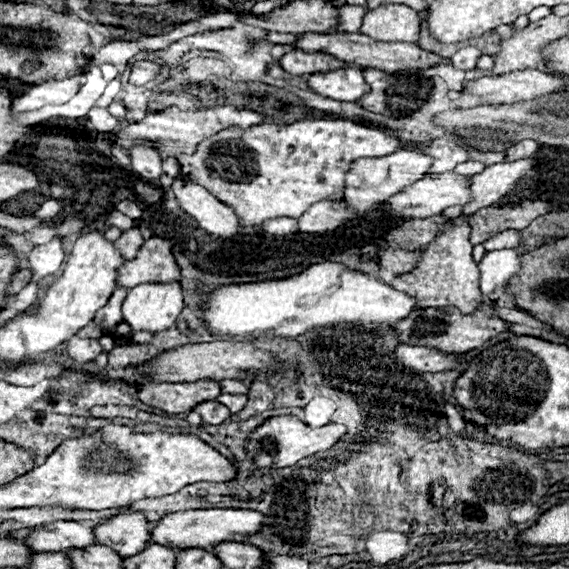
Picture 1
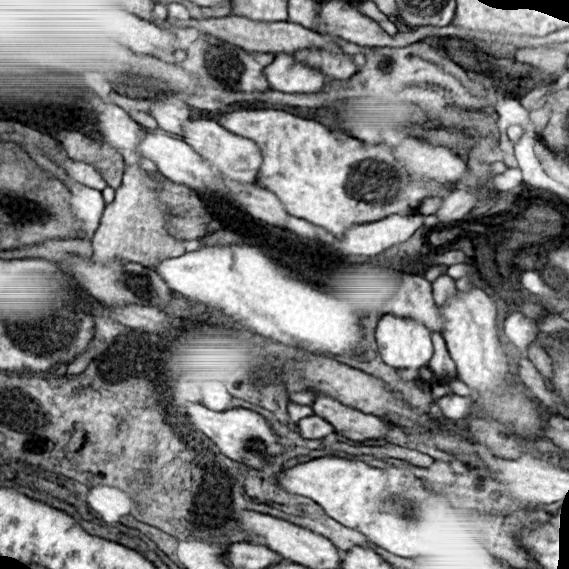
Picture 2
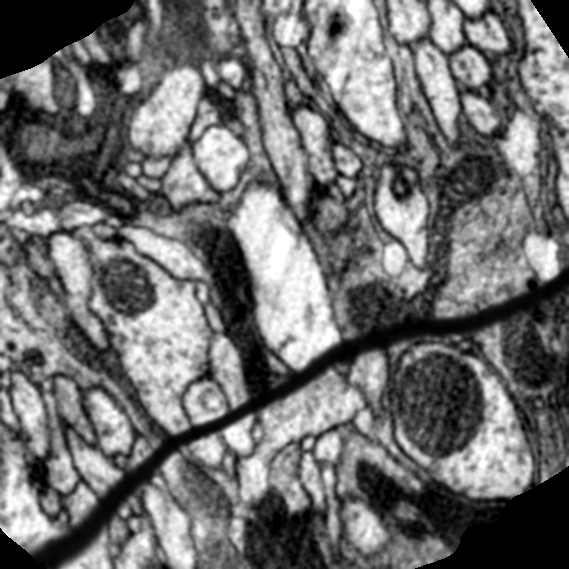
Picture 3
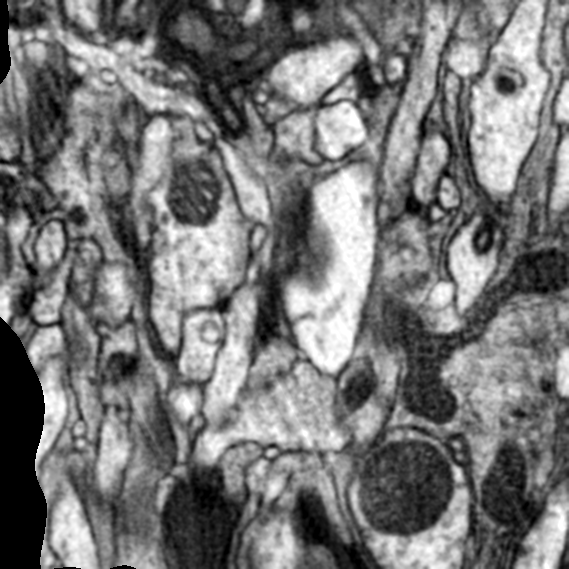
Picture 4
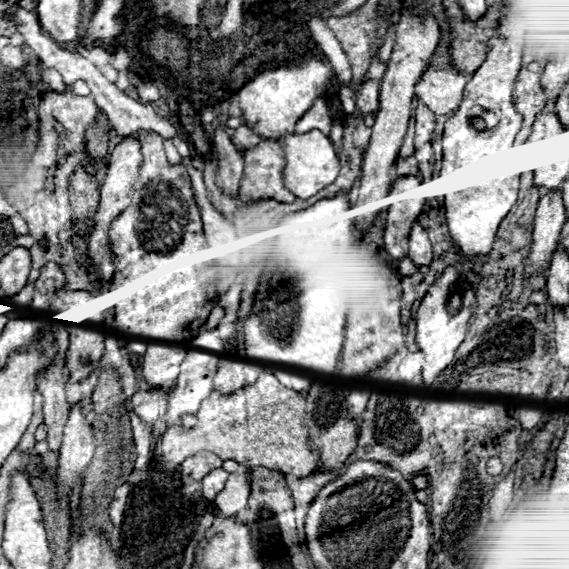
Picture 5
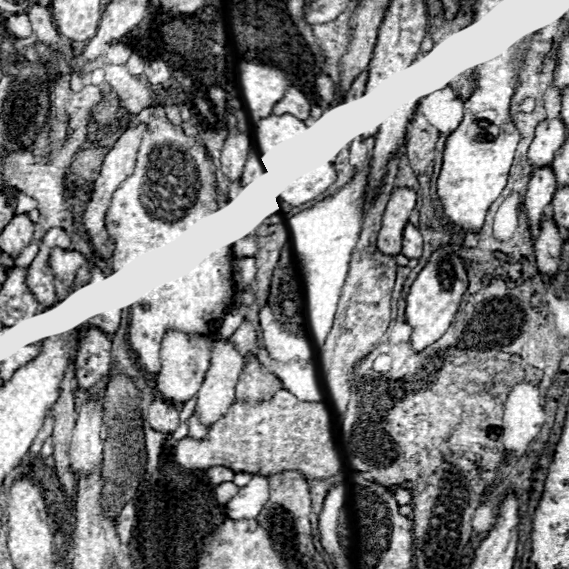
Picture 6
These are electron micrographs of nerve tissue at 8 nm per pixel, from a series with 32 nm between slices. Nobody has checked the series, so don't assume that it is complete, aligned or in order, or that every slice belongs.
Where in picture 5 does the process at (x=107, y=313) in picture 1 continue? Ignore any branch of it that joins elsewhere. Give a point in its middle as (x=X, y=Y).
(x=319, y=117)

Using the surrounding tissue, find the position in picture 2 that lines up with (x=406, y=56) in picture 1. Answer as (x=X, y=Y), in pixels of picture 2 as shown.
(x=235, y=30)

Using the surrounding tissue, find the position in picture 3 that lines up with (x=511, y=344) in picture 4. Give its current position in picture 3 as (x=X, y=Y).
(x=478, y=262)

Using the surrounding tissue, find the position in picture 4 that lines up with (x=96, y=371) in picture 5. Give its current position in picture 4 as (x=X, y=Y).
(x=130, y=367)

